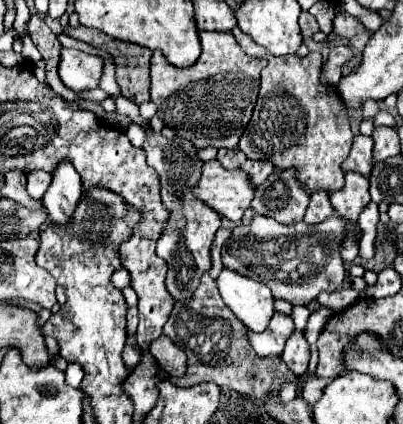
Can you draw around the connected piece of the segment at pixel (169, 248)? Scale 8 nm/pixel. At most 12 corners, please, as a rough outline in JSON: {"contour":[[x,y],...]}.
{"contour":[[149,131],[143,149],[171,213],[157,241],[173,299],[211,269],[221,215],[193,193],[191,141]]}

